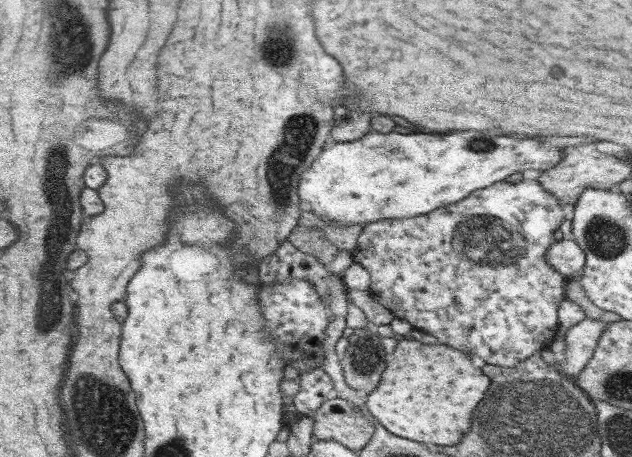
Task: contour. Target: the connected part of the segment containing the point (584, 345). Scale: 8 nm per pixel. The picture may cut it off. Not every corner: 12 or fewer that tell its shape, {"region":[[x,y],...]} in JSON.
{"region":[[585,317],[566,331],[569,374],[587,364],[606,323]]}

